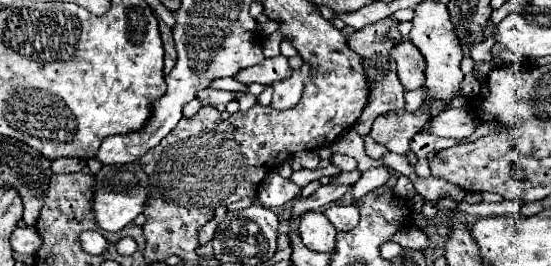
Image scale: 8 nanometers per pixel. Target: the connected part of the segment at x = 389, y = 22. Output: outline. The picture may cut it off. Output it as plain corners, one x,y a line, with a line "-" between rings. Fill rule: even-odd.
388,16
376,24
368,24
360,30
356,30
350,38
348,38
348,46
364,58
364,70
370,82
370,100
368,106
364,108
362,116
360,116
360,124
356,122
356,132
360,136
366,136
372,128
372,122
378,114
386,114
390,110
400,110
404,108
404,86
400,84
398,76
396,76
396,66
394,60
390,58
390,50
402,40
402,34
398,30
398,20
394,16

